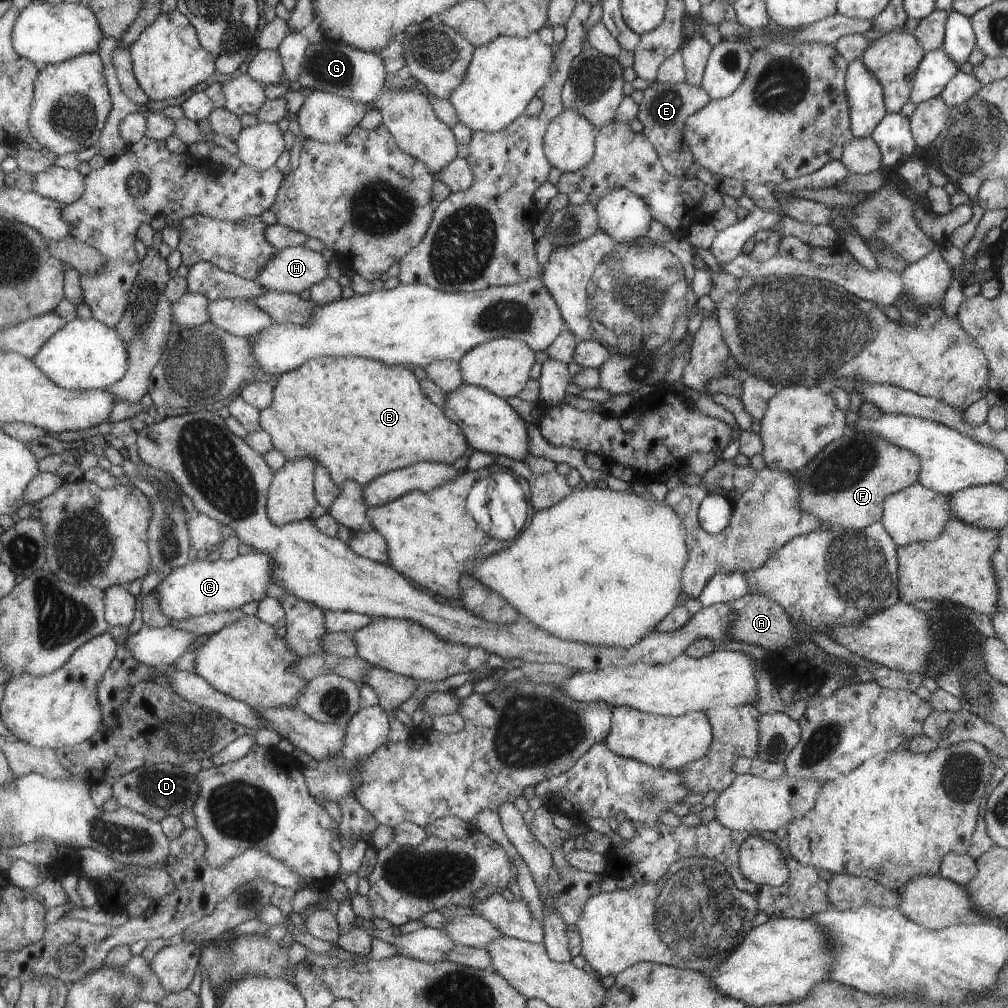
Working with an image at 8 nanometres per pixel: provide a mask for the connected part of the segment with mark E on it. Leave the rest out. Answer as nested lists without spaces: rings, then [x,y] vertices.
[[[655,81],[644,90],[644,98],[640,102],[637,119],[644,125],[643,134],[652,142],[659,154],[659,160],[672,176],[682,178],[695,178],[699,168],[696,160],[694,164],[684,164],[688,152],[682,152],[685,140],[683,139],[684,124],[688,116],[699,112],[711,103],[710,94],[701,86],[693,86],[688,82],[677,84],[660,83]]]

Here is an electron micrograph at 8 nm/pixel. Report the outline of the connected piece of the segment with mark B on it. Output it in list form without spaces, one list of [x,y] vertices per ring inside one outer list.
[[[354,356],[317,357],[279,376],[274,380],[272,404],[260,412],[259,424],[270,434],[273,449],[282,452],[286,461],[305,457],[320,460],[338,486],[348,480],[366,486],[386,472],[423,461],[449,465],[461,458],[470,445],[462,426],[452,422],[424,394],[409,365],[386,365]]]

